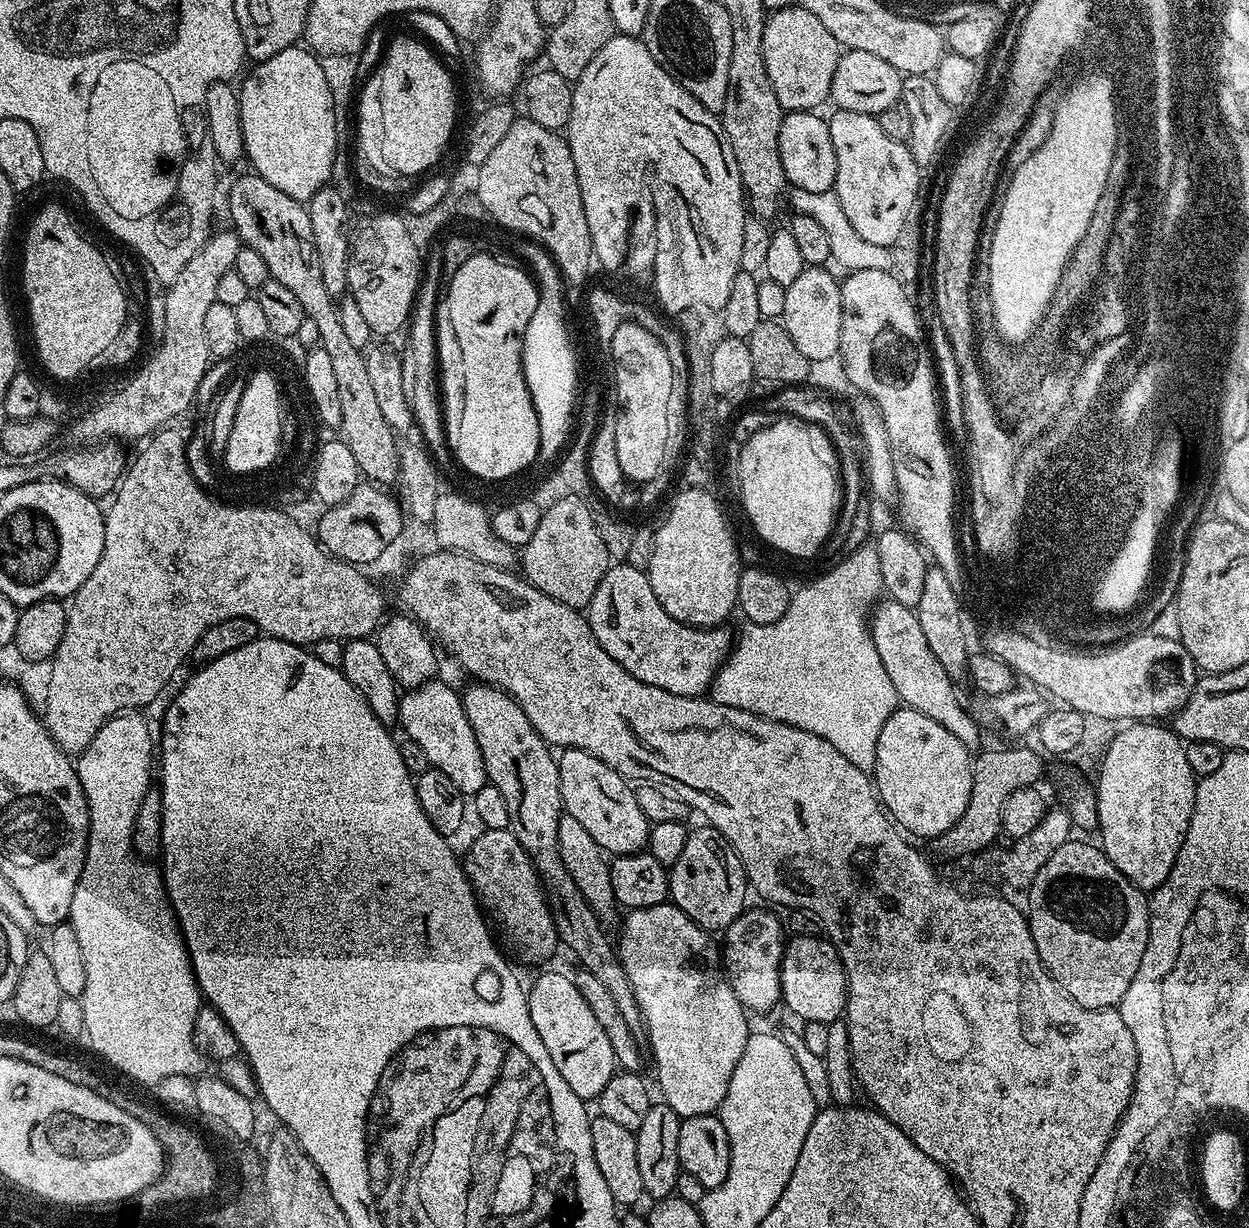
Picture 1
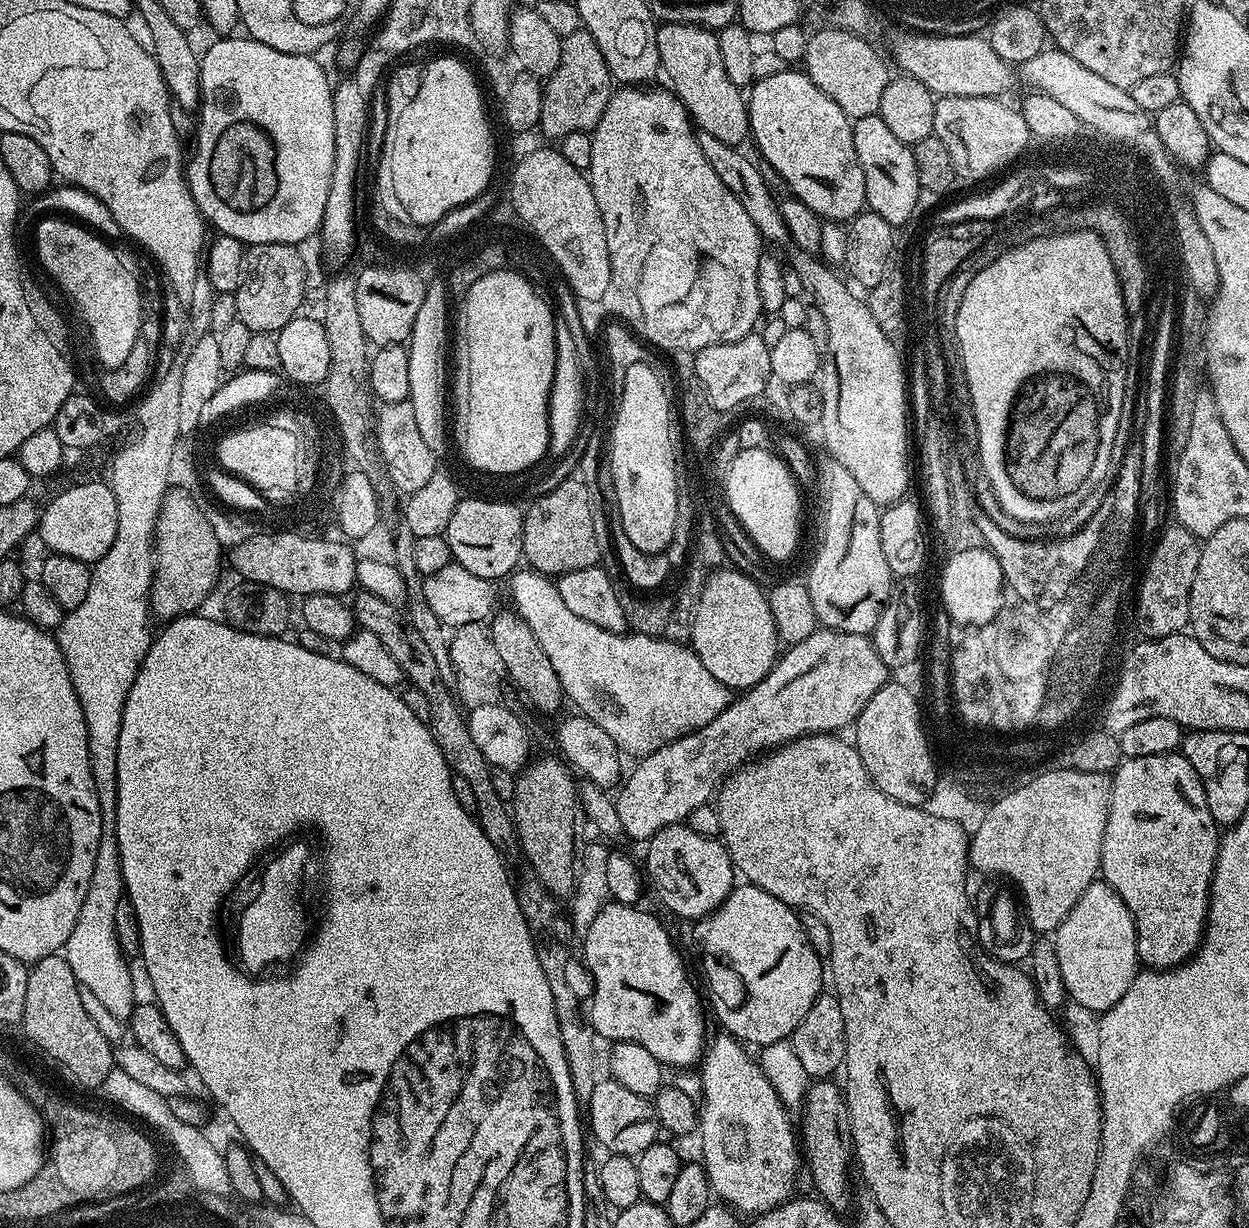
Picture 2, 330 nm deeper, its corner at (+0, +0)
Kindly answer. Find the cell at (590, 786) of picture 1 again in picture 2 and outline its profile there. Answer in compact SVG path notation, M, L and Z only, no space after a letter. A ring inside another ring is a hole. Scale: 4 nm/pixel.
M514 610L497 611L487 625L492 646L498 652L498 664L512 684L540 712L556 712L566 697L562 690L562 682L558 682L558 674L554 674L554 666L550 666L550 658L538 646L538 638L534 638L534 630L526 626L526 622Z

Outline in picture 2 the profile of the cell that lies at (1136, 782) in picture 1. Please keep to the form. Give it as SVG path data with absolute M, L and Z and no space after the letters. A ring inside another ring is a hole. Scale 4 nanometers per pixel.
M1171 752L1170 754L1158 754L1150 758L1134 758L1124 760L1112 776L1112 797L1110 798L1110 810L1106 818L1106 830L1102 838L1102 858L1100 859L1100 871L1103 883L1109 884L1126 902L1130 914L1134 918L1136 927L1136 954L1139 963L1148 970L1163 970L1165 968L1177 968L1179 964L1189 960L1196 953L1204 938L1204 926L1208 922L1208 895L1212 889L1212 875L1216 869L1216 859L1220 849L1221 829L1214 822L1210 814L1210 806L1206 806L1206 794L1202 790L1202 782L1198 774L1194 774L1194 766L1186 762L1182 754Z

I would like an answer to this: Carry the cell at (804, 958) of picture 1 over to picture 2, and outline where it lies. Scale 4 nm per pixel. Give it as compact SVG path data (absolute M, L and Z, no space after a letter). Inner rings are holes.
M744 882L733 887L722 906L705 916L695 928L696 936L700 939L700 952L704 955L704 976L708 979L708 992L724 1007L716 1012L724 1027L721 1029L748 1046L788 1040L798 1022L806 1018L806 1010L814 1006L826 984L825 965L824 968L820 965L823 964L821 956L814 950L814 946L810 946L802 930L797 909L774 898L774 894L766 894L766 890Z

